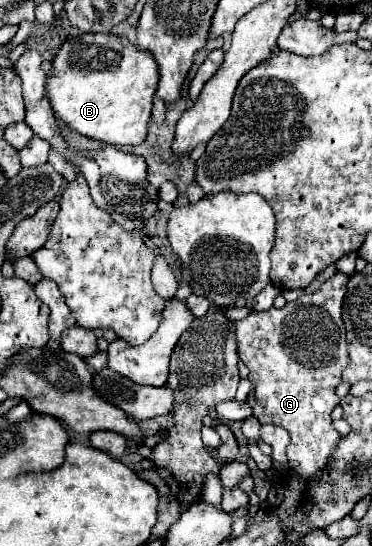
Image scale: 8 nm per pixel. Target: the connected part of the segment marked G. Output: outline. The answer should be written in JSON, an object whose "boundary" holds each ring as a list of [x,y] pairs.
{"boundary":[[[336,273],[312,295],[302,295],[298,301],[286,303],[282,309],[272,307],[262,313],[252,311],[246,319],[234,321],[238,357],[250,369],[248,379],[252,383],[252,389],[248,393],[248,405],[252,407],[252,415],[262,425],[280,425],[290,433],[292,443],[288,445],[288,467],[308,483],[320,479],[322,471],[328,467],[332,449],[340,441],[338,431],[332,427],[330,411],[340,403],[336,387],[342,379],[344,367],[348,367],[350,361],[346,331],[342,323],[342,301],[346,295],[346,283],[348,277],[344,273]]]}

